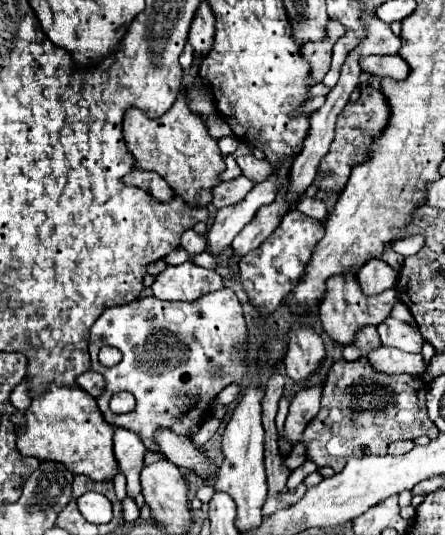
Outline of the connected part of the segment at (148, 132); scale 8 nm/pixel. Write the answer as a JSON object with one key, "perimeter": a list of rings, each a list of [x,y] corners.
{"perimeter":[[[181,94],[177,102],[157,120],[149,120],[141,110],[131,108],[125,112],[123,136],[129,154],[133,156],[135,170],[153,170],[165,178],[171,190],[183,198],[189,206],[201,208],[209,206],[213,200],[213,188],[221,184],[221,172],[225,170],[223,154],[217,140],[207,132],[201,116],[191,114],[185,96]]]}

